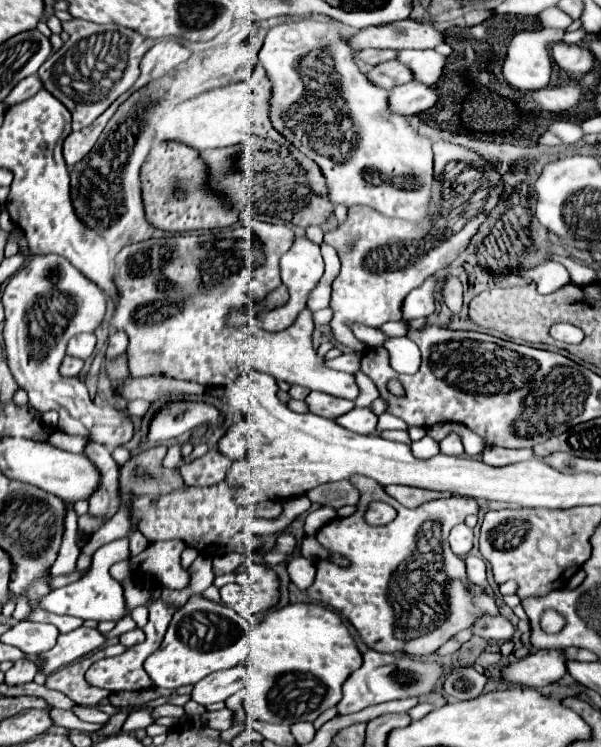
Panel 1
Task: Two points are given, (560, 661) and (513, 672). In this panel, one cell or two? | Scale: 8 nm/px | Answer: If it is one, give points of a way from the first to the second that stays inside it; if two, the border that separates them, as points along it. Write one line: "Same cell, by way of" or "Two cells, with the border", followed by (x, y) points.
Same cell, by way of (537, 676)

